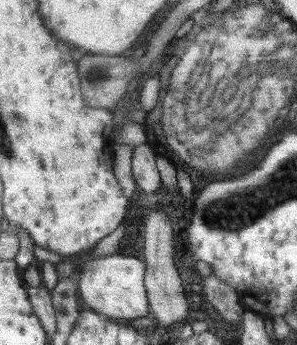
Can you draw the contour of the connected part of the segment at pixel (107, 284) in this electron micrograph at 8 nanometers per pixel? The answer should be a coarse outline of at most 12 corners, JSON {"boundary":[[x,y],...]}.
{"boundary":[[120,254],[76,267],[56,264],[78,280],[91,310],[119,321],[152,315],[147,264]]}

